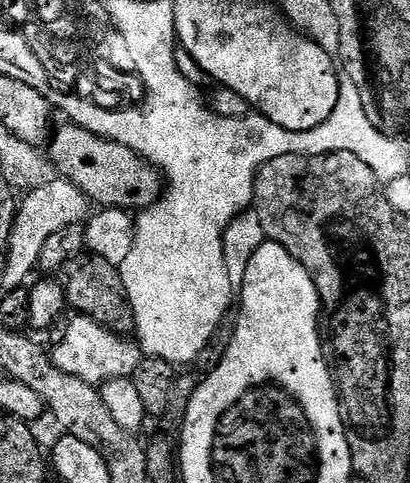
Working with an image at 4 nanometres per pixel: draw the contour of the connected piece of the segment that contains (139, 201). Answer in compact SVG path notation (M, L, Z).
M66 121L63 124L49 140L48 156L61 178L76 184L99 208L138 213L162 198L164 176L153 163L123 143L100 137L79 123Z

